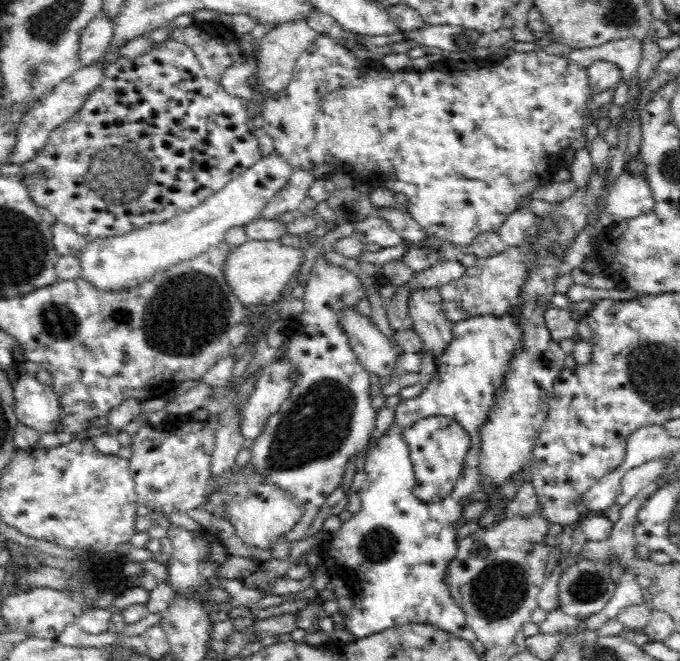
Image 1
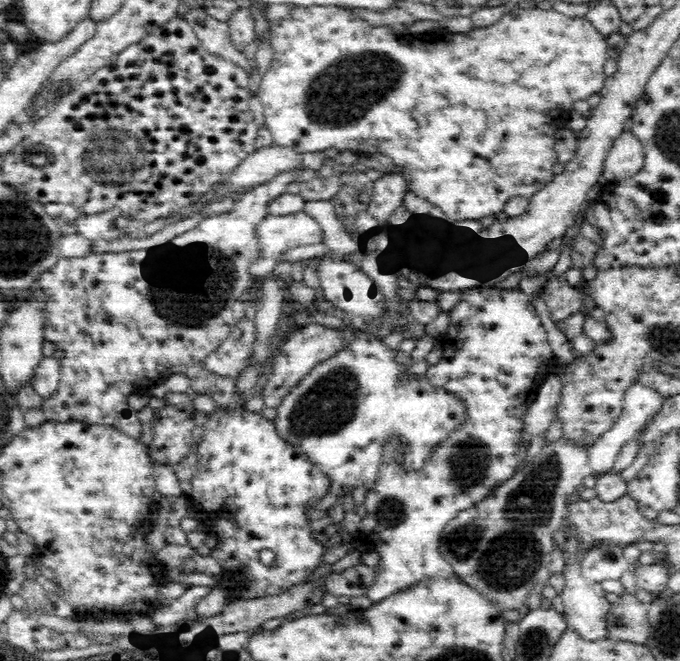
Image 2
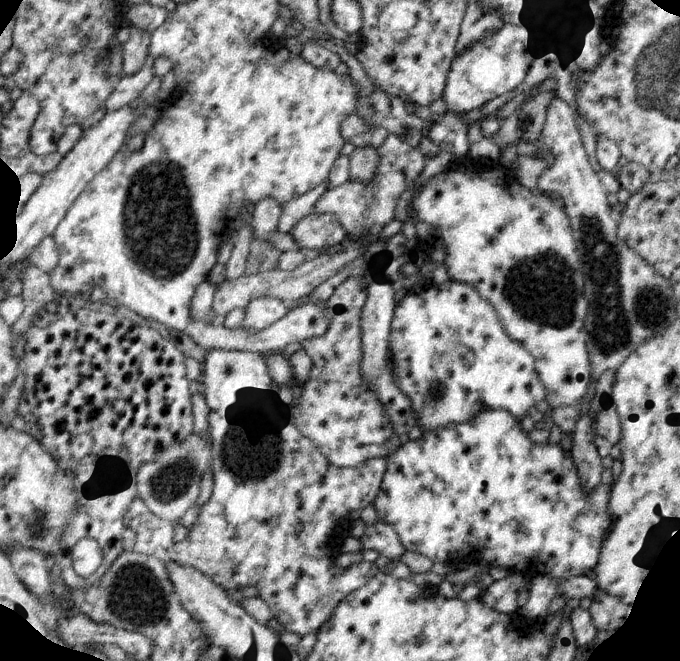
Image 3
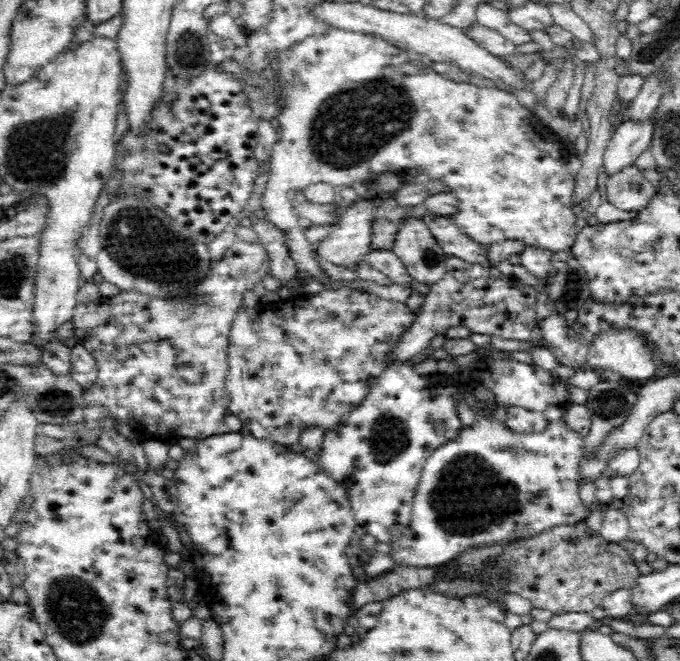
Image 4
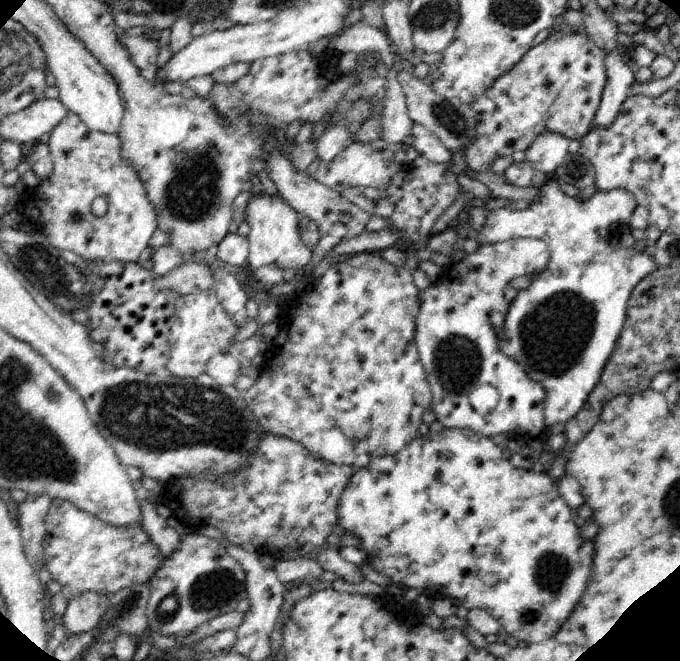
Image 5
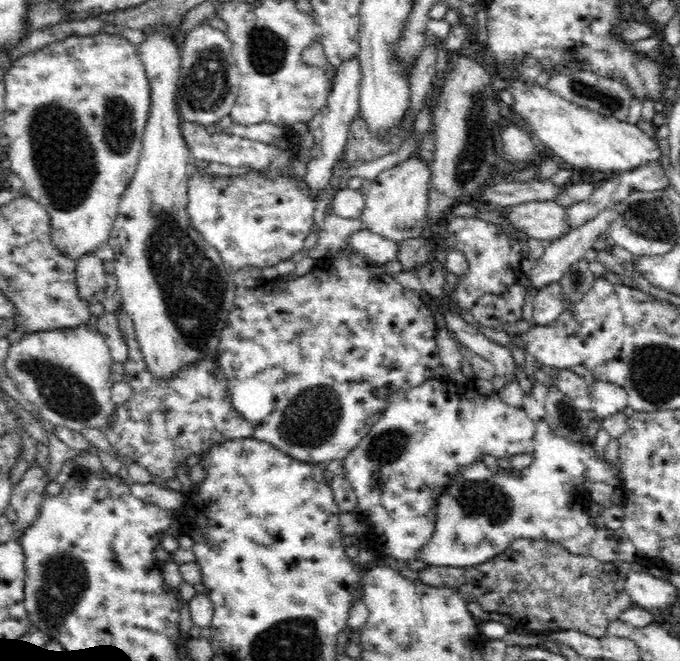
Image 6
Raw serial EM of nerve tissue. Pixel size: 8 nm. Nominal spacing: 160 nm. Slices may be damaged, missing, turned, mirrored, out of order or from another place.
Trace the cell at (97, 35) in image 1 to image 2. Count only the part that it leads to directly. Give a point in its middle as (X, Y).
(12, 96)

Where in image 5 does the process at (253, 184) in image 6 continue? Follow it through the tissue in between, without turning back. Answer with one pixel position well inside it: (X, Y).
(202, 329)

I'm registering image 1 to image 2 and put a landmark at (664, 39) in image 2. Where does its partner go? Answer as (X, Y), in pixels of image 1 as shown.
(671, 78)

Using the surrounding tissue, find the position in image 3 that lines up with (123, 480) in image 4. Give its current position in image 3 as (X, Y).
(378, 591)

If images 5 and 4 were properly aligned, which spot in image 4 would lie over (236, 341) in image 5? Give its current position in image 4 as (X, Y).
(263, 260)

